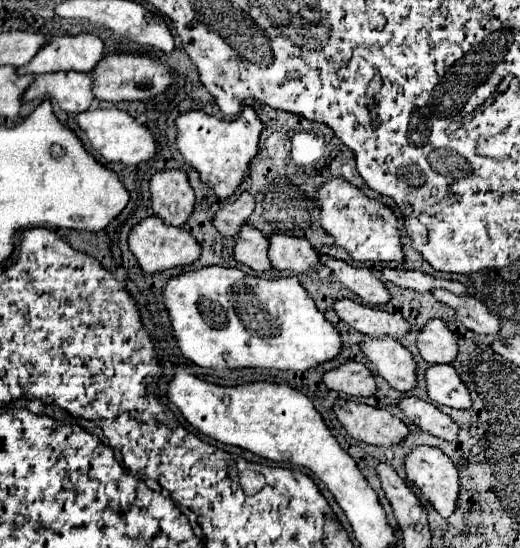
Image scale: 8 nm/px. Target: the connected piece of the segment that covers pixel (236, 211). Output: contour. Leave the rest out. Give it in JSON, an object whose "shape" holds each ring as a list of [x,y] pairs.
{"shape":[[[249,192],[237,196],[235,202],[229,202],[213,216],[213,226],[219,230],[221,236],[237,236],[241,224],[251,216],[255,208],[255,198]]]}

